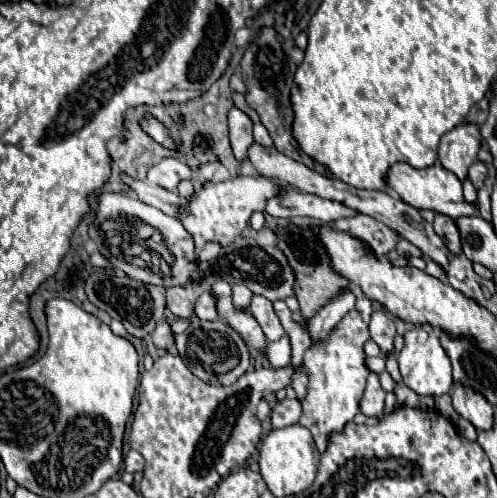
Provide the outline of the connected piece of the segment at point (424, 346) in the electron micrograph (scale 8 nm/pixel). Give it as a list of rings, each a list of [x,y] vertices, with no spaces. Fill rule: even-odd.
[[[420,324],[404,334],[404,348],[398,354],[400,374],[408,388],[412,388],[420,396],[442,396],[452,388],[452,366],[446,350],[442,348],[434,326]]]

